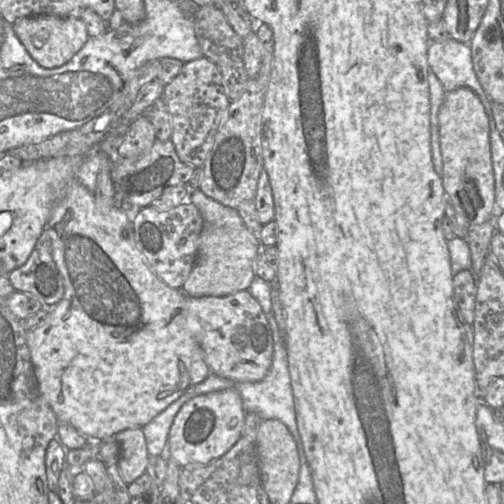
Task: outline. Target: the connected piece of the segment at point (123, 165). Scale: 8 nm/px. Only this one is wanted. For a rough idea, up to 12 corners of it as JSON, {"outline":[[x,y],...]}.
{"outline":[[171,140],[114,158],[116,205],[133,221],[165,188],[189,185],[194,167]]}

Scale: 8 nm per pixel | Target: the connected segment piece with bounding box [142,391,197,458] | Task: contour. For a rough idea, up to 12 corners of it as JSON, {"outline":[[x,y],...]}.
{"outline":[[186,391],[142,428],[149,456],[170,458],[169,432]]}

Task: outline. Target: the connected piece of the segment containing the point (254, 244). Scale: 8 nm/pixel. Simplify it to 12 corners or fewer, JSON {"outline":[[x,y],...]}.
{"outline":[[189,188],[203,229],[181,290],[248,290],[259,235],[237,209]]}

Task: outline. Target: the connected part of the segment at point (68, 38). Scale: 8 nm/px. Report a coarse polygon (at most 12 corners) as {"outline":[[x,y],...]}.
{"outline":[[27,16],[13,30],[45,69],[68,63],[90,38],[76,17]]}

